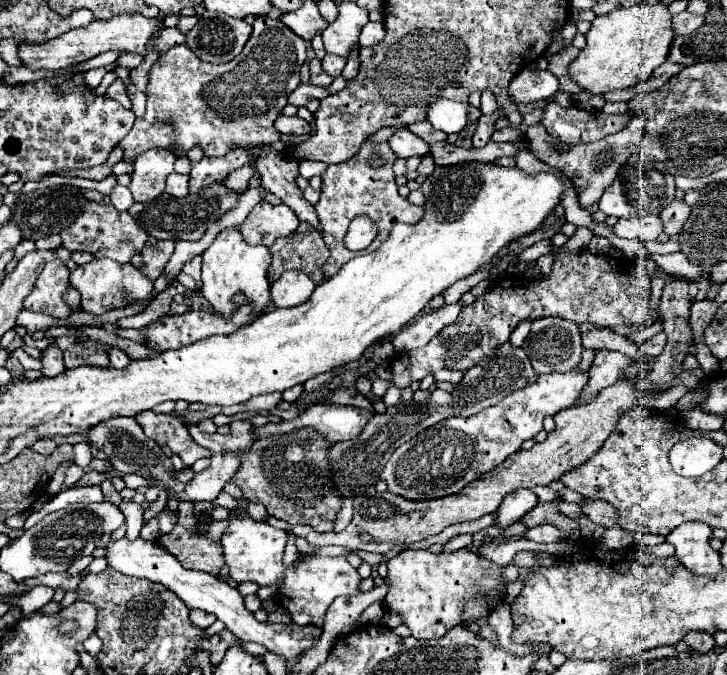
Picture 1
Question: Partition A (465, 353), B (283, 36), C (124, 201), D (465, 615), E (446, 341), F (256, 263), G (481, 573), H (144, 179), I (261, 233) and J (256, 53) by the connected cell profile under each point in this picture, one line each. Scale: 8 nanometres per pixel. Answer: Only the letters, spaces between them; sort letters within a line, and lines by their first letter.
A E
B J
C
D G
F
H
I

